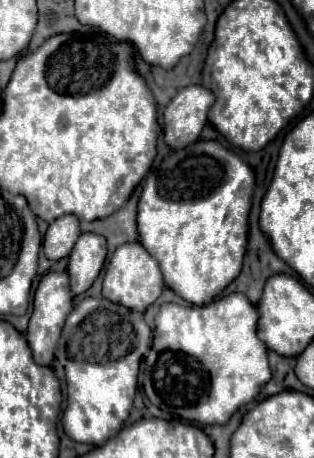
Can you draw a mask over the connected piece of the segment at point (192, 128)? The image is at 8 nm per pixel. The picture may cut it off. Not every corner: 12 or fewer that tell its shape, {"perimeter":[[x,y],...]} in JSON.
{"perimeter":[[184,87],[164,111],[172,149],[196,143],[212,103],[210,89]]}

